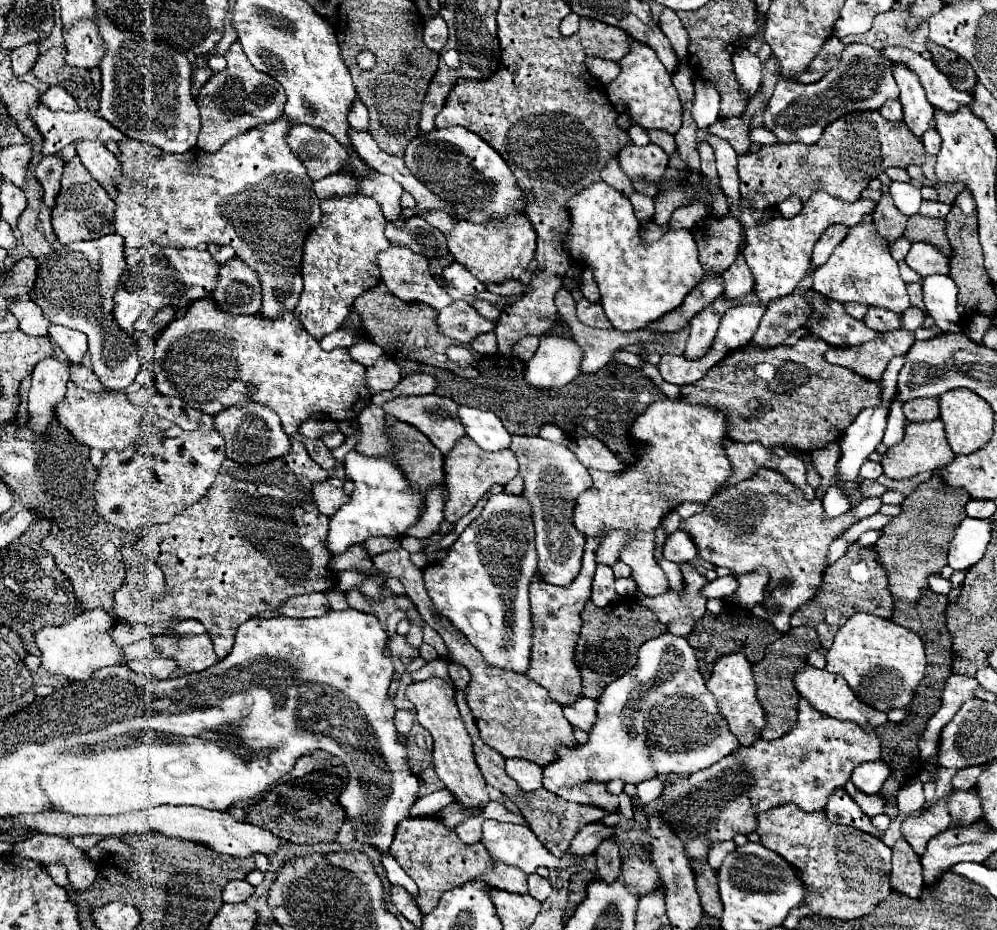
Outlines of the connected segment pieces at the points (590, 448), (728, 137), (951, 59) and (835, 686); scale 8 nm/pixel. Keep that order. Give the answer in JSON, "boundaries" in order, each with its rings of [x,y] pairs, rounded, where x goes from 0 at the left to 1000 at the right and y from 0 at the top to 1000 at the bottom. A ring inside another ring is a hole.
{"boundaries":[[[[586,471],[582,475],[570,477],[570,482],[582,492],[582,497],[589,503],[600,503],[606,508],[624,508],[628,499],[618,492],[602,473]]],[[[742,123],[734,127],[722,127],[714,135],[710,135],[710,144],[716,144],[720,148],[726,148],[738,166],[752,166],[752,135],[754,135],[756,125],[754,123]]],[[[931,45],[929,49],[931,49],[931,56],[935,58],[935,67],[939,69],[939,73],[943,73],[943,77],[947,77],[947,82],[951,82],[953,90],[959,97],[975,99],[979,90],[979,80],[975,71],[967,62],[963,62],[959,56],[947,49],[941,49],[937,45]]],[[[808,714],[804,718],[804,723],[800,723],[796,727],[796,733],[798,733],[798,742],[802,744],[802,748],[808,751],[820,766],[824,766],[828,770],[835,770],[835,772],[841,772],[841,774],[853,774],[853,776],[859,776],[865,783],[875,783],[875,785],[891,774],[887,766],[881,766],[879,761],[873,761],[871,757],[867,757],[851,740],[851,735],[849,735],[849,731],[845,727],[830,725],[828,720],[820,720],[820,718],[814,718],[812,714]]]]}

